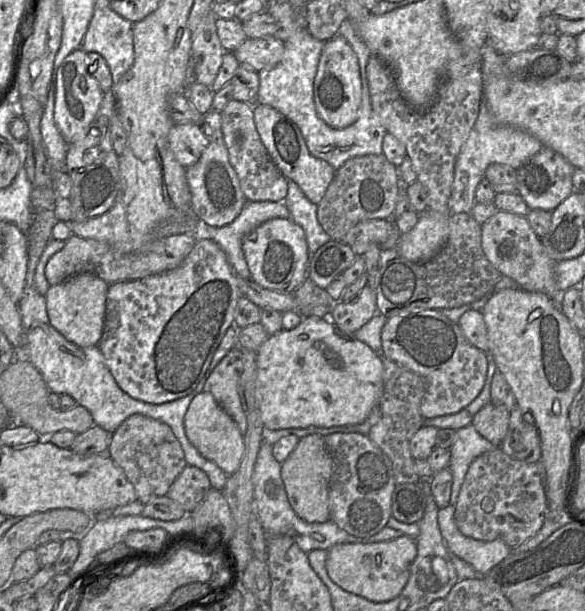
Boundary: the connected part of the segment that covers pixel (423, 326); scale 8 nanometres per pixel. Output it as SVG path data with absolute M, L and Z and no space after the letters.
M427 309L388 318L382 330L382 352L390 360L427 380L427 389L420 403L420 411L425 419L456 414L467 408L486 382L487 354L473 346L464 336L459 324L451 321L441 310Z

